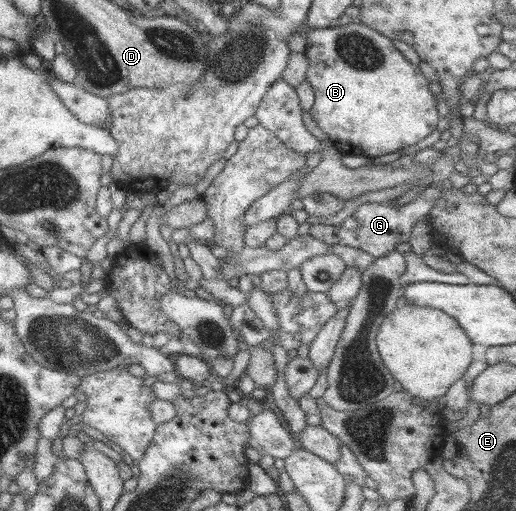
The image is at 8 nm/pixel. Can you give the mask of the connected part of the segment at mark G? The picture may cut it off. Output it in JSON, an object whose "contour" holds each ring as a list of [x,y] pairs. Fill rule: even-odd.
{"contour":[[[436,185],[427,186],[422,193],[419,193],[416,198],[403,206],[393,207],[391,204],[385,203],[364,203],[358,206],[355,212],[356,222],[358,222],[356,229],[348,230],[341,227],[339,223],[333,225],[311,224],[309,233],[316,240],[326,244],[348,246],[363,250],[375,259],[382,258],[394,251],[397,244],[406,243],[410,238],[412,229],[414,229],[414,224],[430,214],[430,209],[434,207],[436,199],[442,197],[440,187],[436,187]]]}

